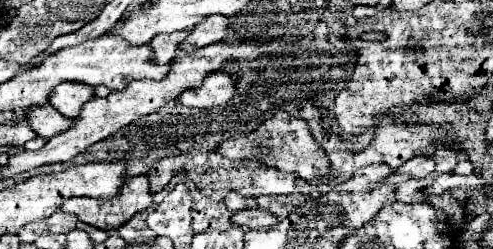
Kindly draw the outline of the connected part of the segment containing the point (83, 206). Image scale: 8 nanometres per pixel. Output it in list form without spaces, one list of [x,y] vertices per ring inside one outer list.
[[[131,176],[125,178],[119,198],[115,200],[93,200],[83,196],[73,196],[71,200],[65,200],[61,210],[73,212],[81,222],[87,222],[91,226],[111,230],[125,224],[135,212],[147,210],[153,206],[153,198],[149,192],[147,176]]]

